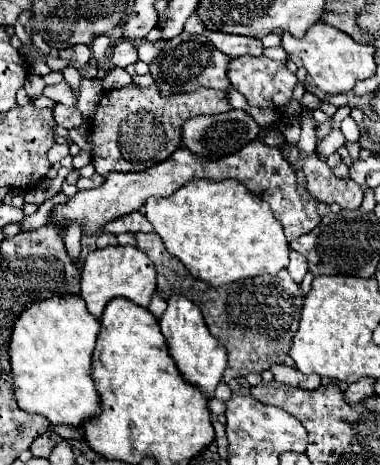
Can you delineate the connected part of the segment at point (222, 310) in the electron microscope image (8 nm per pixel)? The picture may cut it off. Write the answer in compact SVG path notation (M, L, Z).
M139 232L135 234L135 240L137 248L149 256L149 260L157 270L157 290L163 294L163 298L169 298L171 294L177 292L195 302L201 308L209 332L227 348L229 360L223 380L247 376L249 372L261 374L263 370L269 370L273 364L293 366L289 348L293 334L299 328L303 296L299 284L291 280L287 270L281 270L277 276L261 274L255 278L245 278L227 284L225 288L213 288L211 284L193 278L189 270L183 266L183 262L167 252L157 232L149 234Z

